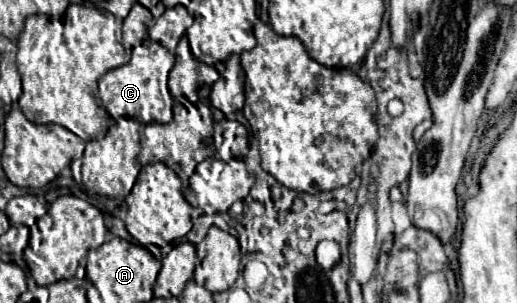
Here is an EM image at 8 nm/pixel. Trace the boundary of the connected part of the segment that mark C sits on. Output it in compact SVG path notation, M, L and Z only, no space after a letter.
M146 39L133 49L131 61L107 71L98 83L98 95L105 111L113 117L131 117L139 123L169 123L173 120L174 99L168 88L168 77L175 63L174 55L165 47Z

